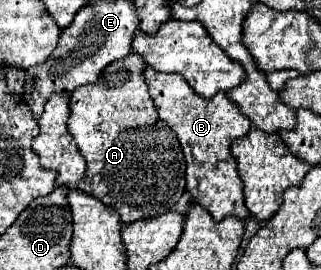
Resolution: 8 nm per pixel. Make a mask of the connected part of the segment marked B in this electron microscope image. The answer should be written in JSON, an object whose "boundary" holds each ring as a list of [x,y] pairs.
{"boundary":[[[147,66],[143,76],[159,118],[171,126],[181,142],[187,162],[187,190],[191,192],[193,200],[207,208],[215,220],[225,216],[247,218],[249,210],[243,204],[243,182],[237,174],[231,142],[251,130],[251,120],[241,114],[241,110],[227,98],[225,92],[217,92],[213,98],[203,98],[187,84],[181,74],[163,74]]]}

